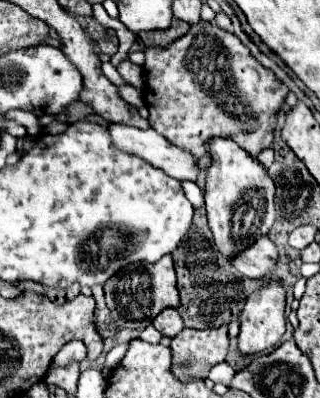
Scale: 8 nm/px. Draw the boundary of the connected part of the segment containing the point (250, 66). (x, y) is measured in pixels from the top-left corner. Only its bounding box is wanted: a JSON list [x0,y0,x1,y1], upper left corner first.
[144,22,288,170]

